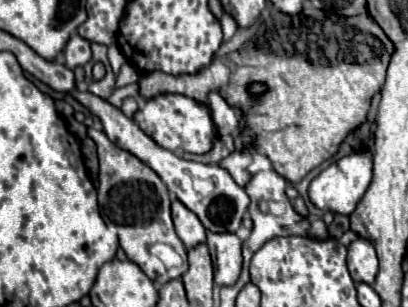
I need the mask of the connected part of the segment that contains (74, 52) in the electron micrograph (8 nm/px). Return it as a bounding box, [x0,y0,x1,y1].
[64,33,92,69]

